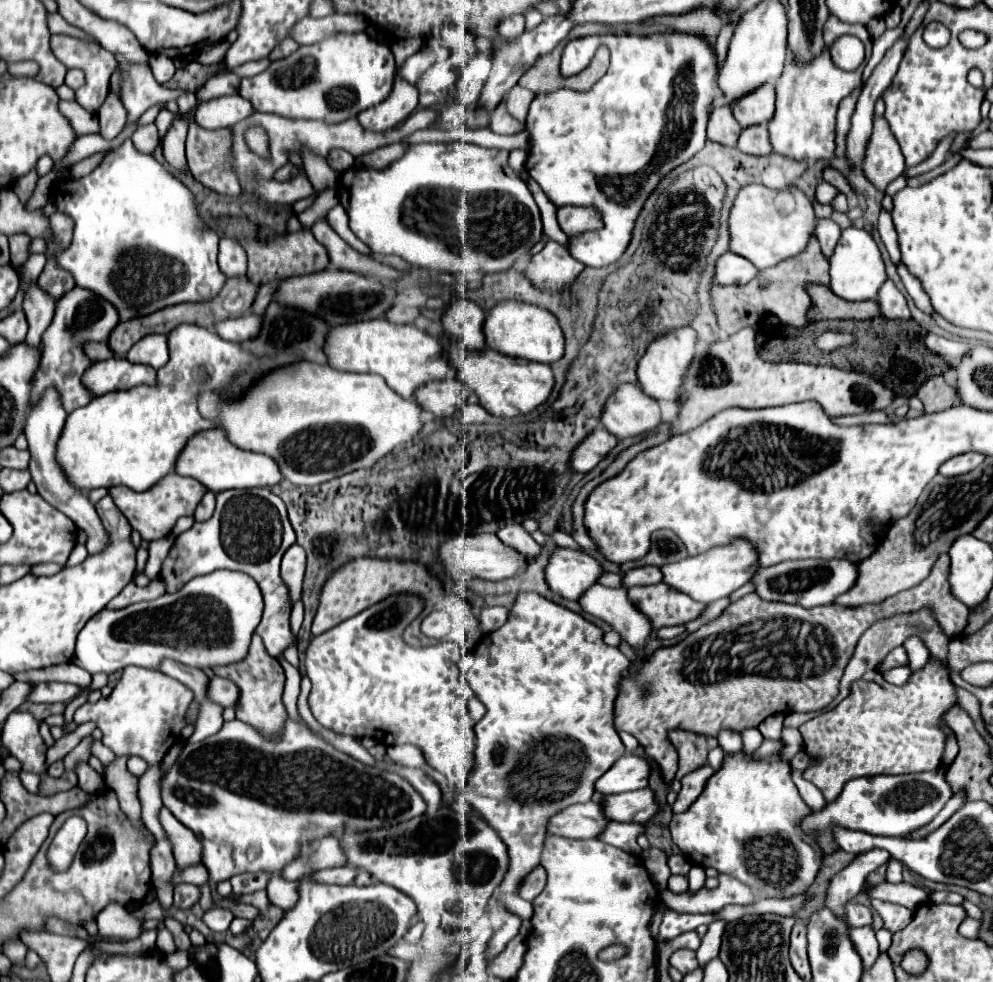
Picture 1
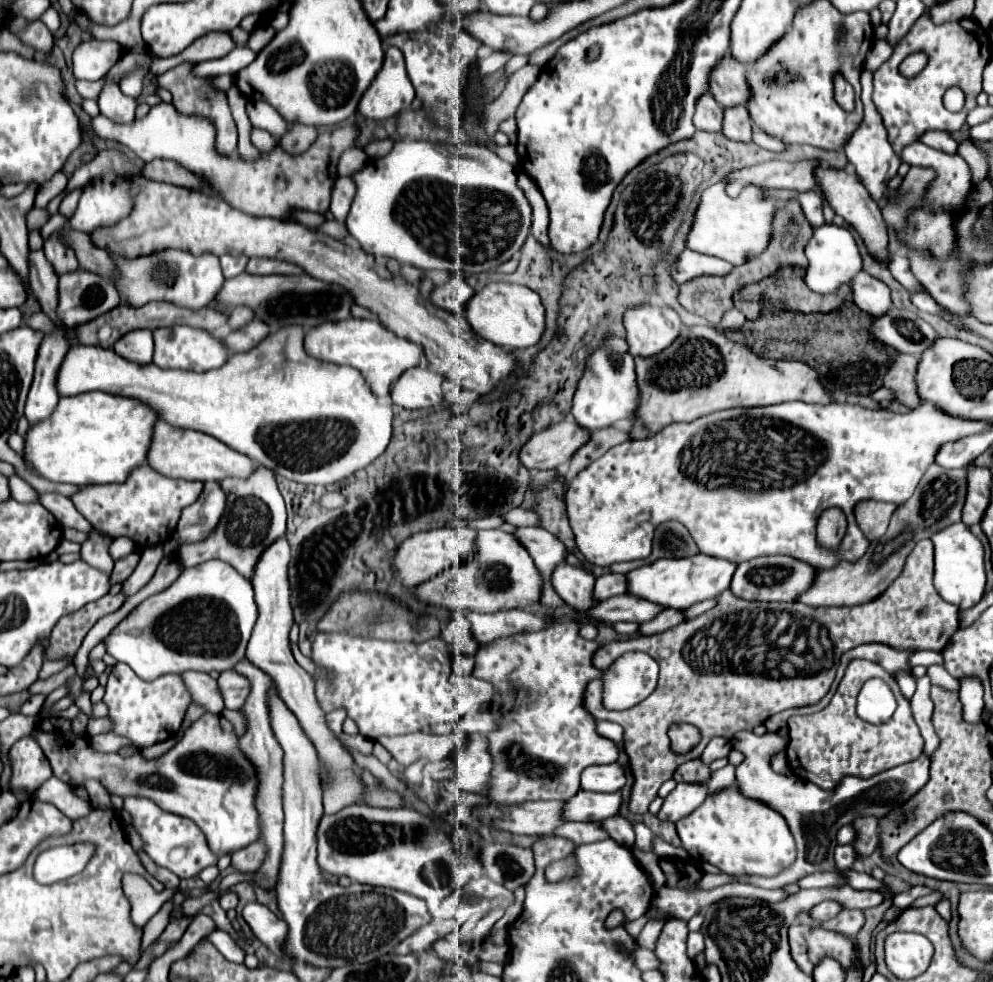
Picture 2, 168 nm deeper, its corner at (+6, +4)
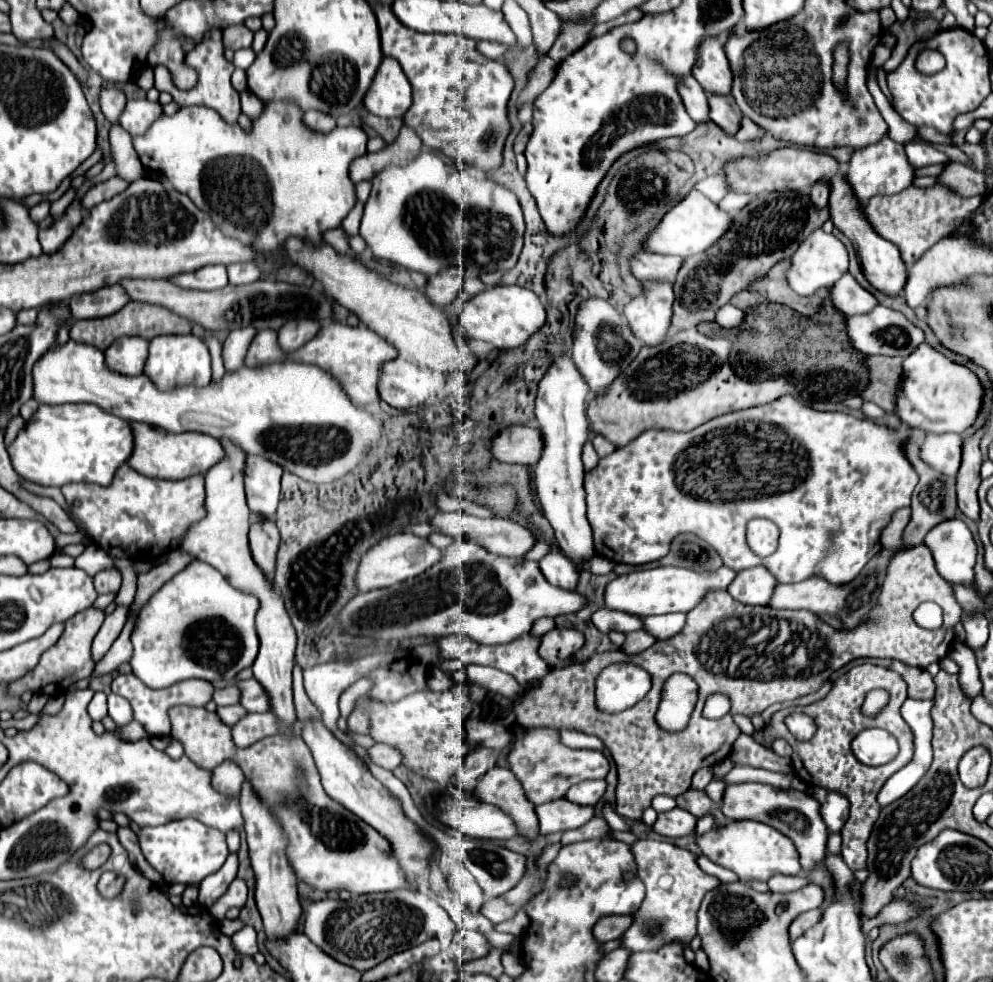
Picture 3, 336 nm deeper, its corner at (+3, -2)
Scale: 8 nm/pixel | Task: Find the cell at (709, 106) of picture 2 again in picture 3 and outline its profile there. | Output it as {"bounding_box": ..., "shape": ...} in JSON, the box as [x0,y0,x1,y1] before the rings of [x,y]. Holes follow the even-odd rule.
{"bounding_box":[677,76,709,122],"shape":[[[693,76],[681,78],[681,86],[677,86],[677,90],[681,90],[683,106],[695,122],[709,120],[709,106],[707,106],[705,90],[701,90],[701,86],[697,84]]]}

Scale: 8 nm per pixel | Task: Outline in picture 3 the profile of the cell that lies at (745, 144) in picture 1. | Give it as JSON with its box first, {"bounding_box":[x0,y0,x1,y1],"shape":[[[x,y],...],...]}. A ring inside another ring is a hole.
{"bounding_box":[707,94,741,134],"shape":[[[707,94],[709,98],[709,118],[721,126],[727,134],[735,134],[739,130],[741,122],[741,110],[737,110],[737,104],[733,102],[733,96],[727,94]]]}

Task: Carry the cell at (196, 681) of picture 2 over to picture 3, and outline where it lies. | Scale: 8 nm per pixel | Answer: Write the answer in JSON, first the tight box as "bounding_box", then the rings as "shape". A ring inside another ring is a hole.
{"bounding_box":[213,686,241,706],"shape":[[[227,686],[227,688],[221,688],[221,690],[215,690],[213,694],[213,700],[217,706],[227,706],[227,704],[237,704],[241,698],[241,694],[237,694],[237,688],[235,686]]]}

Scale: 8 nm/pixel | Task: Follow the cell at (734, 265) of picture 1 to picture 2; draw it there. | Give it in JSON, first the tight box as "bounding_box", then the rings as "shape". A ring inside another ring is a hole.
{"bounding_box":[672,250,734,284],"shape":[[[684,250],[680,254],[680,260],[674,264],[672,278],[678,284],[684,284],[686,280],[698,278],[698,276],[726,276],[734,270],[734,266],[726,260],[718,260],[714,256],[702,256],[700,252]]]}

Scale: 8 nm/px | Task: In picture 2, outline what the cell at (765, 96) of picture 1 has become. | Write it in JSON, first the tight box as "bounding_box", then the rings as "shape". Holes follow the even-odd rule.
{"bounding_box":[710,56,750,108],"shape":[[[726,56],[710,74],[710,92],[722,108],[734,108],[736,104],[746,106],[750,102],[750,84],[746,84],[746,68],[742,68],[742,64],[738,64],[734,58]]]}

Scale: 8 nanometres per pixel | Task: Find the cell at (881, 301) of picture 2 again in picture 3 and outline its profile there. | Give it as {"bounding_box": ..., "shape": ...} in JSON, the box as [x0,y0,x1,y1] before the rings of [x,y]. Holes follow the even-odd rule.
{"bounding_box":[831,274,877,316],"shape":[[[845,274],[839,282],[833,284],[831,300],[833,306],[841,310],[845,316],[867,314],[877,306],[877,298],[869,294],[865,288],[861,288],[851,274]]]}

